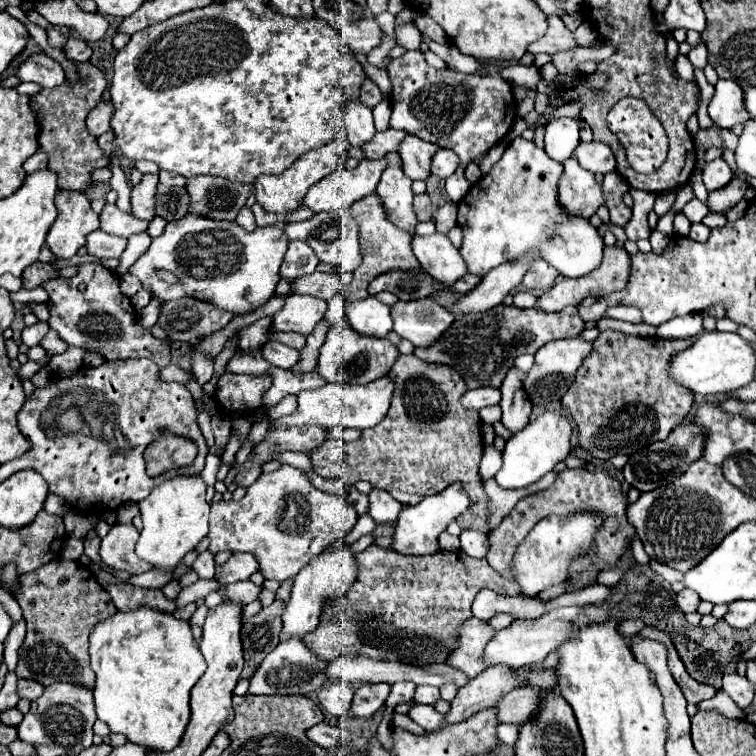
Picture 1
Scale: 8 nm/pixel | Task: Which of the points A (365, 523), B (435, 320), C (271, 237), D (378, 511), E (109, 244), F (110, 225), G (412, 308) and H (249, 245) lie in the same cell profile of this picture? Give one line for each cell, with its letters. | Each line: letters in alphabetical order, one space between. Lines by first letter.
A
B G
C H
D
E
F

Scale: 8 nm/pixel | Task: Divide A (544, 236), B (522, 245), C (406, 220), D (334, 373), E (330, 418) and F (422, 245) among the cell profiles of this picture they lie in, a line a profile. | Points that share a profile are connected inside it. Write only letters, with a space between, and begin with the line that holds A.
A B
C
D
E
F

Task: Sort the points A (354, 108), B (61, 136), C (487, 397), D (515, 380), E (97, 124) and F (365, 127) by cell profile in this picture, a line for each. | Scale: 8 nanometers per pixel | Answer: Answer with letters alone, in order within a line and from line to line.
A F
B
C
D
E

